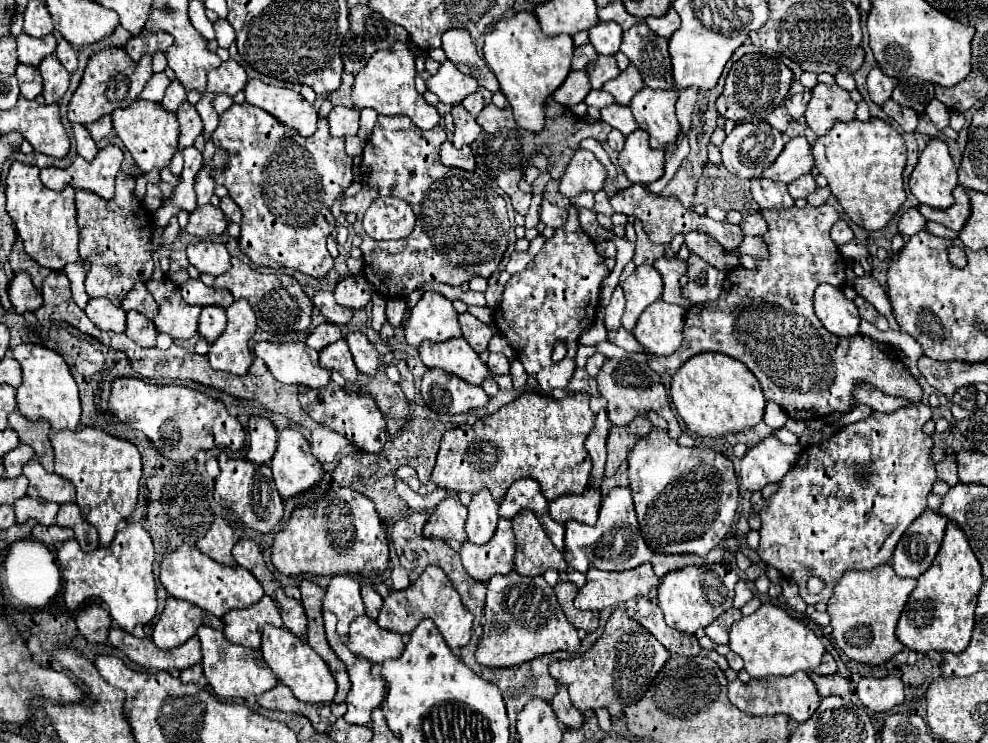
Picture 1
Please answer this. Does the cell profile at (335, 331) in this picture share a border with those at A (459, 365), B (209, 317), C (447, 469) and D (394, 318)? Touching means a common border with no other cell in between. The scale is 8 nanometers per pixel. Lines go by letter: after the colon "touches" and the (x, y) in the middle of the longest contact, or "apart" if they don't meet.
A: apart
B: apart
C: apart
D: apart

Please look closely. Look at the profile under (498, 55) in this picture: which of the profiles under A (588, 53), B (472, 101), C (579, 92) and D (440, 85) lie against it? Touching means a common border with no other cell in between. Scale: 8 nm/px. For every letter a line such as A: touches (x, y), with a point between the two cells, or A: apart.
A: touches (571, 58)
B: apart
C: touches (562, 83)
D: apart

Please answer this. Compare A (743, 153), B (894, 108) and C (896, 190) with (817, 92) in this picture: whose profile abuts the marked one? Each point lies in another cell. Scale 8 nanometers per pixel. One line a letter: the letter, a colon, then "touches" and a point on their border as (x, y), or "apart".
A: apart
B: apart
C: touches (834, 123)

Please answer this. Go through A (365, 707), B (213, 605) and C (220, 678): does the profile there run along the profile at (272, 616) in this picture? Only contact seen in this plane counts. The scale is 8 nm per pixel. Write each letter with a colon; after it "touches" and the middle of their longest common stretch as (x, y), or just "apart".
A: apart
B: touches (244, 607)
C: touches (236, 643)

